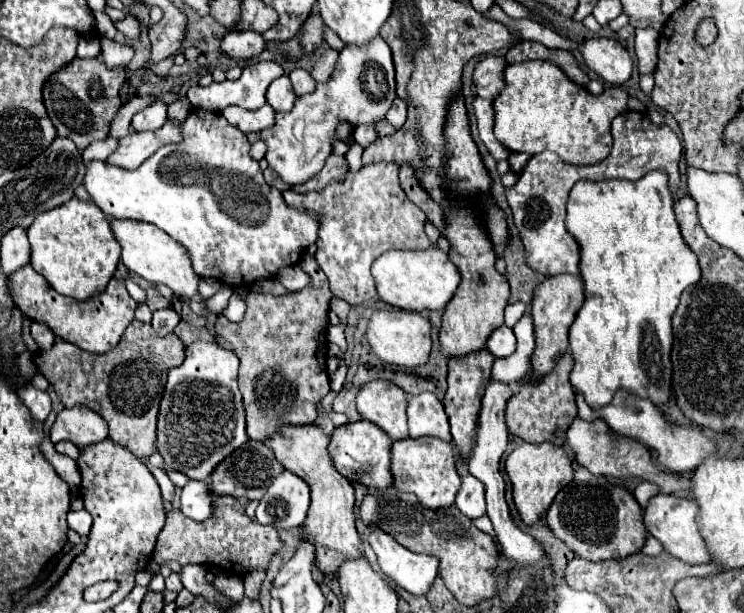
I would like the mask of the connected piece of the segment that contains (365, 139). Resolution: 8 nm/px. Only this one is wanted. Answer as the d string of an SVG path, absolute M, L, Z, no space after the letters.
M358 125L354 129L354 141L360 143L362 147L368 147L372 141L376 141L376 131L374 131L374 125Z

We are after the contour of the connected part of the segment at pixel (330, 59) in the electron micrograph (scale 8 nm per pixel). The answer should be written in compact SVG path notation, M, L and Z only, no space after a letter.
M326 49L324 55L316 61L316 65L314 65L314 69L312 69L312 77L314 77L316 81L320 81L320 83L326 83L328 77L332 75L332 71L334 71L336 59L338 59L338 51Z

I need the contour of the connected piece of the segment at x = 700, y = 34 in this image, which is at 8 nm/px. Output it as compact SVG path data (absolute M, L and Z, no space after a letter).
M704 19L704 21L700 21L700 25L696 27L696 43L702 45L702 47L712 45L714 39L716 39L716 35L718 35L718 33L716 33L716 25L714 25L712 19Z

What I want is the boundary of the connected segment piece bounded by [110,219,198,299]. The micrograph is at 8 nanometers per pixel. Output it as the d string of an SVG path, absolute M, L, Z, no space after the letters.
M112 219L110 227L116 241L122 247L122 263L130 269L130 273L144 277L150 283L168 285L178 297L190 299L198 295L198 275L192 269L186 249L182 245L176 245L176 241L172 241L162 229L156 229L150 223L140 223L134 219Z

